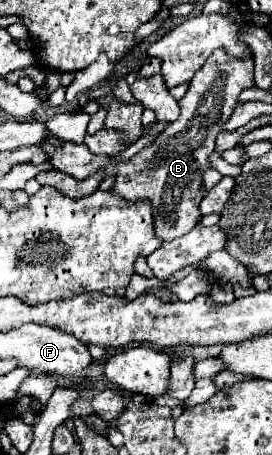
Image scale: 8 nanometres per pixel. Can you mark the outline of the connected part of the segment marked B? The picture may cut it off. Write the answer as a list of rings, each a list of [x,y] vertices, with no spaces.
[[[248,47],[248,55],[244,59],[232,59],[224,55],[224,51],[214,51],[212,59],[204,63],[204,67],[192,77],[186,95],[178,101],[180,117],[166,127],[166,131],[150,145],[144,147],[130,161],[116,163],[108,155],[94,155],[88,151],[84,143],[64,141],[56,135],[48,139],[48,143],[38,143],[38,147],[46,153],[52,167],[74,179],[84,179],[104,169],[106,175],[116,175],[112,191],[122,195],[131,203],[142,200],[152,201],[154,207],[154,223],[156,235],[162,241],[170,241],[188,233],[200,221],[198,205],[202,201],[202,175],[210,169],[208,157],[214,151],[216,137],[222,131],[224,123],[230,119],[234,107],[238,105],[238,95],[244,89],[254,87],[254,59],[252,49]]]

